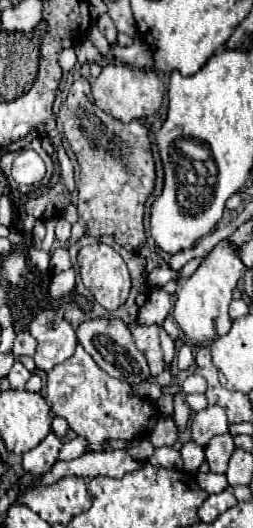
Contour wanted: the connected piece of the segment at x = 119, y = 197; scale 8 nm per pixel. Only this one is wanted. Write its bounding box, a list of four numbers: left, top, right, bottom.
[61,77,155,251]

